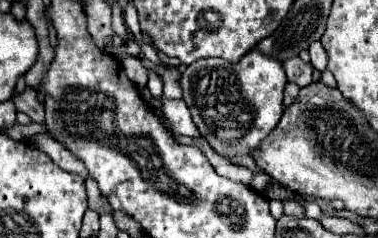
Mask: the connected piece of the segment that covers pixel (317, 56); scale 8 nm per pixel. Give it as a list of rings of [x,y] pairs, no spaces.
[[[315,41],[311,47],[309,47],[309,55],[311,55],[311,65],[313,69],[317,69],[319,73],[323,73],[327,69],[327,53],[321,45],[321,41]]]

